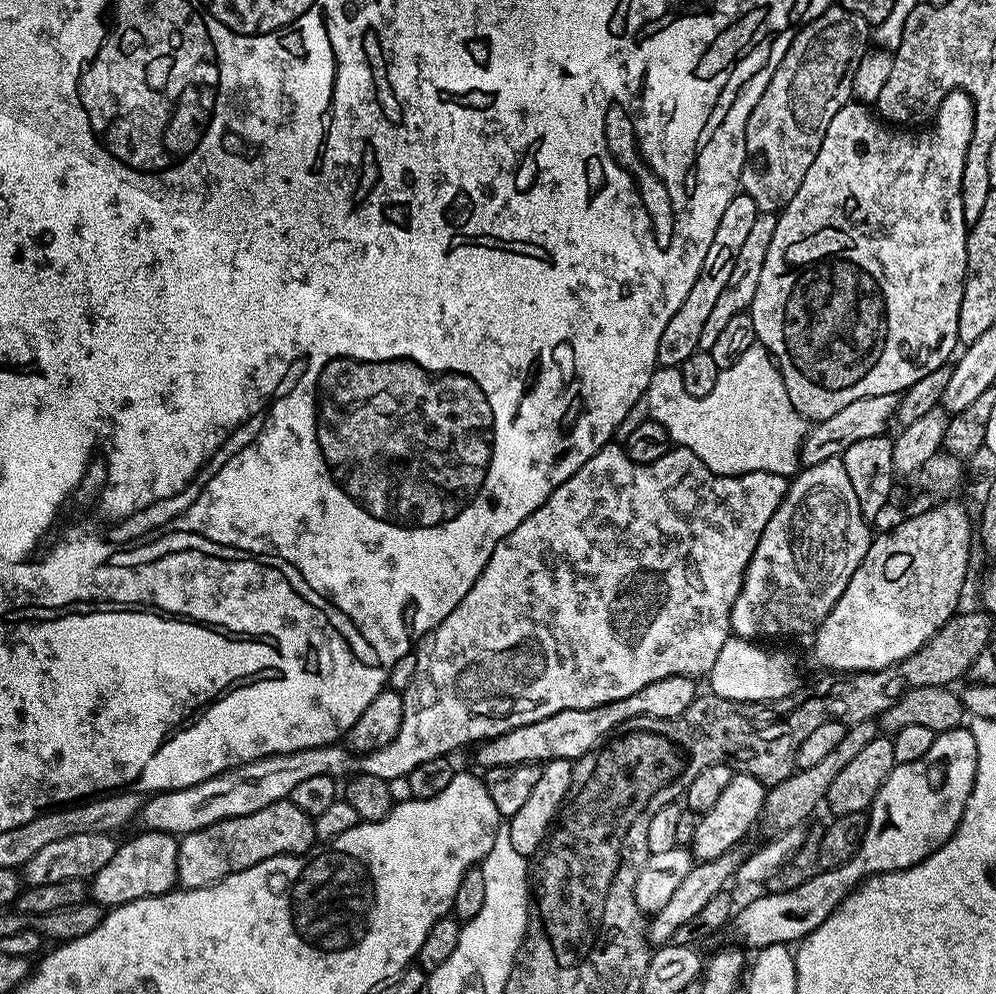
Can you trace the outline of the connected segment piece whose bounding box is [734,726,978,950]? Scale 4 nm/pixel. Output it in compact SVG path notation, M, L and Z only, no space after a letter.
M964 726L939 733L934 746L930 746L930 750L926 750L926 754L922 754L922 758L918 758L918 762L897 764L886 778L882 790L878 790L878 794L874 798L871 809L867 813L868 829L862 838L860 849L856 851L854 858L850 858L850 862L846 862L841 868L821 870L814 878L810 878L810 882L802 882L802 886L798 886L798 890L765 891L764 896L754 897L741 912L739 909L735 913L734 928L736 924L736 936L745 944L743 947L759 950L775 944L788 946L792 944L791 940L799 942L814 930L818 930L818 926L822 926L822 922L826 922L826 918L830 918L832 911L865 878L876 876L879 872L901 872L903 868L914 866L925 860L930 854L937 852L953 836L956 827L960 825L960 819L966 810L966 802L972 793L977 766L976 739L971 730Z

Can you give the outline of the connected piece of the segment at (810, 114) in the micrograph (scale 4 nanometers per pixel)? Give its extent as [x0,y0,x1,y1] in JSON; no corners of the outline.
[740,6,870,213]

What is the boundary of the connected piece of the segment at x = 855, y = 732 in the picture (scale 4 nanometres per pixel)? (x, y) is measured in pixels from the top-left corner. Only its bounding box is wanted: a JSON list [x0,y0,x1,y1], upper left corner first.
[762,720,878,834]

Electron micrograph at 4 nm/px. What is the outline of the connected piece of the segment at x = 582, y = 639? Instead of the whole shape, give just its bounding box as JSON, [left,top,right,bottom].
[138,443,789,834]

